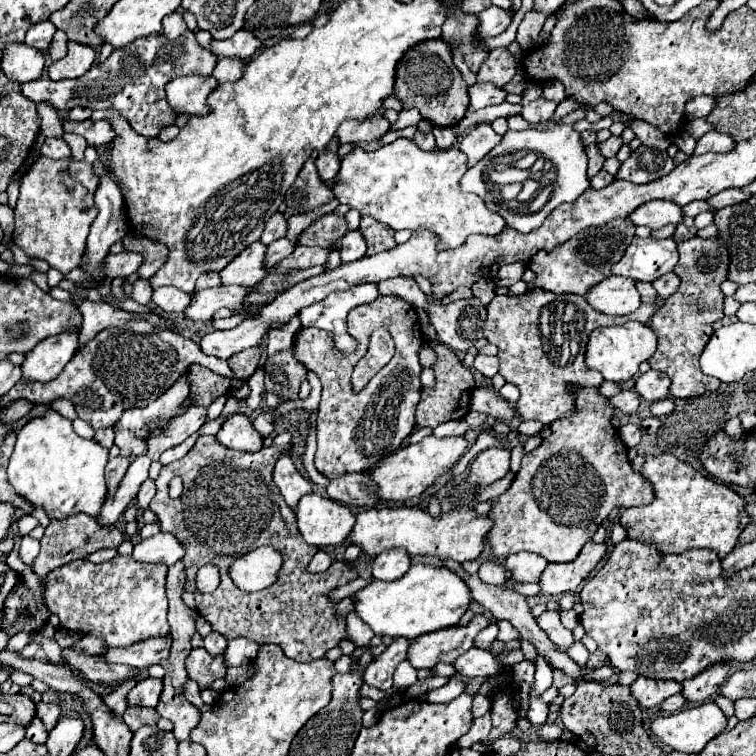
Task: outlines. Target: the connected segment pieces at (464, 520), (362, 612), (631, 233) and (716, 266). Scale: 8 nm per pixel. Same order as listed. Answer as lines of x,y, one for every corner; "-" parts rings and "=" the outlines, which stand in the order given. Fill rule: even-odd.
383,506
383,508
373,508
357,514
357,522
349,534
349,540
351,544
361,546
361,550
371,558
375,558
377,554
389,548
405,548
409,556
431,554
439,560
453,558
457,562
465,562
465,560
479,558
491,528
493,528
493,522
489,520
489,516
481,516
467,506
441,512
435,518
419,506
411,506
411,508
=
417,562
409,568
409,572
393,582
371,580
367,588
353,596
357,600
355,612
363,618
365,624
379,636
393,636
393,638
417,638
421,634
429,634
435,630
457,626
465,610
471,606
473,598
467,584
455,576
447,568
437,568
431,564
=
617,218
607,222
605,226
597,228
595,232
581,232
579,236
563,242
561,246
553,248
551,252
539,250
531,260
529,268
537,274
529,288
541,288
555,294
579,294
585,296
595,284
603,278
611,276
611,266
621,260
627,246
635,238
635,226
627,218
-
607,228
607,230
603,230
=
699,238
679,242
679,262
675,266
675,274
681,278
681,284
673,296
667,298
665,306
649,320
657,336
657,352
649,358
653,370
661,370
671,378
669,394
673,398
693,398
705,392
715,392
719,388
719,380
705,376
699,368
699,356
713,334
713,322
723,318
723,292
719,284
727,280
729,274
729,252
725,242
717,238

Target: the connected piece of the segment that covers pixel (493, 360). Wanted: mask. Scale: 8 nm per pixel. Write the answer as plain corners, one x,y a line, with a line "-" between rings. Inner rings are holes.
479,354
475,358
475,370
479,370
483,376
487,378
493,378
497,372
499,372
499,358
497,356
483,356

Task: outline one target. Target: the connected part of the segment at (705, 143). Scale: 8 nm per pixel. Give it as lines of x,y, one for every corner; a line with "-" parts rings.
711,130
707,134
703,134
697,140
697,148
695,154
707,154
707,152
729,152
735,148
733,138
729,138
729,134
721,134
717,130

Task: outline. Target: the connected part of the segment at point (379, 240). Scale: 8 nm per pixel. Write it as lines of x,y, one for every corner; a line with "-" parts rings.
365,216
361,220
359,230
363,232
363,236
367,240
367,254
385,252
385,250
395,246
395,238
393,238
395,230
385,226
385,224
381,224
381,222
377,222
377,220
373,220
373,218
369,218
369,216

